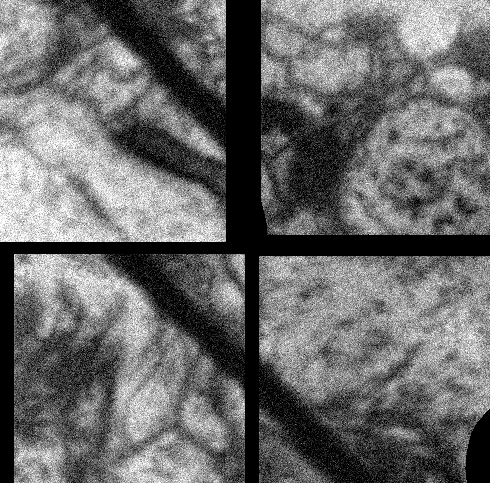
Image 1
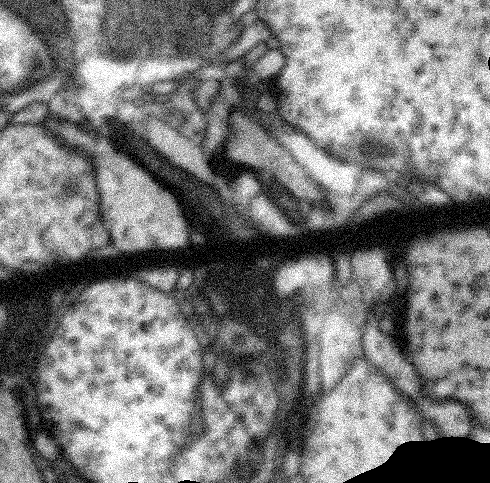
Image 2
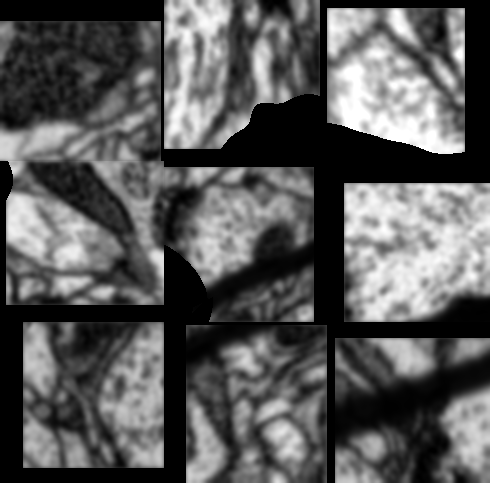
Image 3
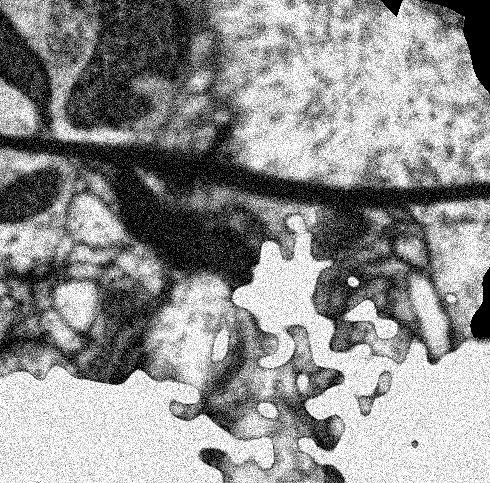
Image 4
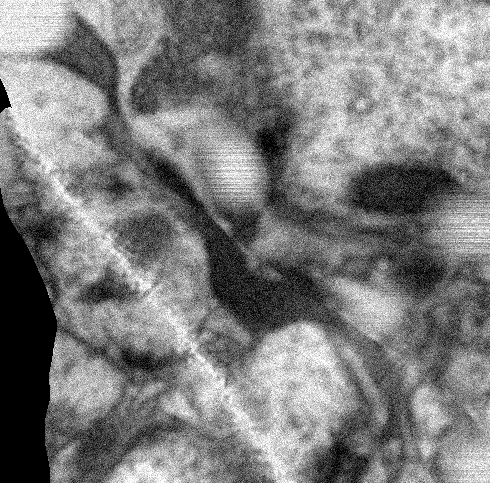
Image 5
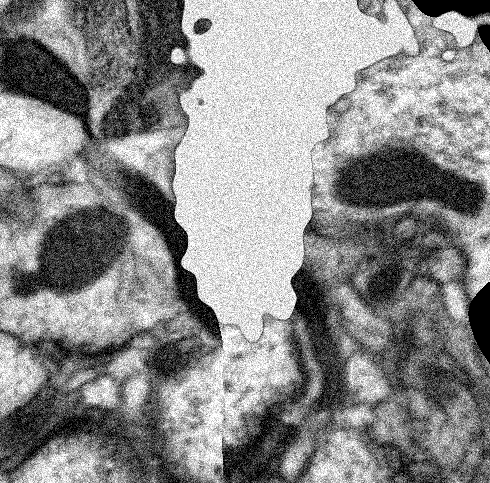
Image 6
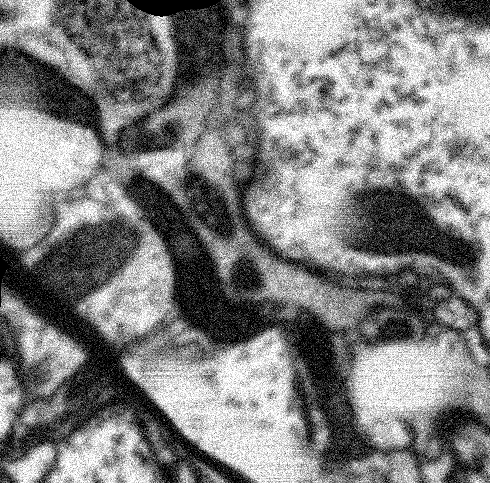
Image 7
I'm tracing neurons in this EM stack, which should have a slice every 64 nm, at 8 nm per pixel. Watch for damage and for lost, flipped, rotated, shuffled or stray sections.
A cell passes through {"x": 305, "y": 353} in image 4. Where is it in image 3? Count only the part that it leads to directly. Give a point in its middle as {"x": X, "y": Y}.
{"x": 288, "y": 445}

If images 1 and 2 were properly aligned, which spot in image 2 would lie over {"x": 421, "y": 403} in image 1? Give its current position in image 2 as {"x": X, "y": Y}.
{"x": 448, "y": 168}

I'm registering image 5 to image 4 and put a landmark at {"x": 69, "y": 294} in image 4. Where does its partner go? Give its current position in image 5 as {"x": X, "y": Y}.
{"x": 189, "y": 374}

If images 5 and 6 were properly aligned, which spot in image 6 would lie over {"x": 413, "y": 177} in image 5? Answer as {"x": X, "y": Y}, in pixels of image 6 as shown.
{"x": 393, "y": 165}

